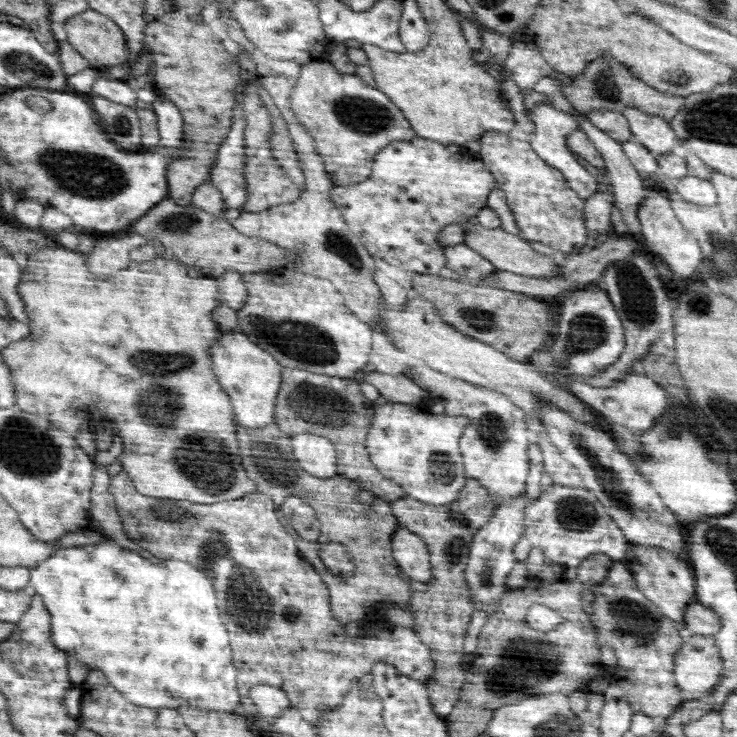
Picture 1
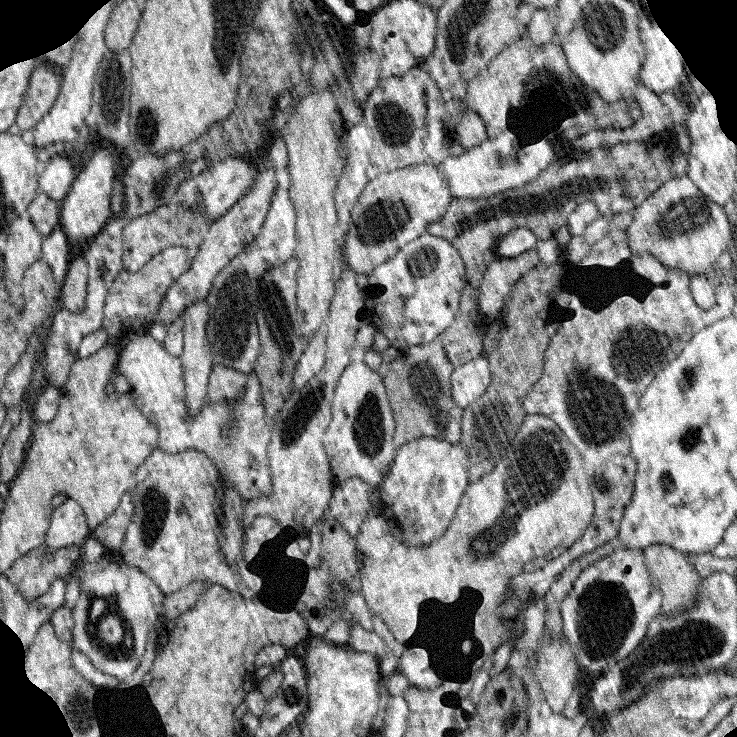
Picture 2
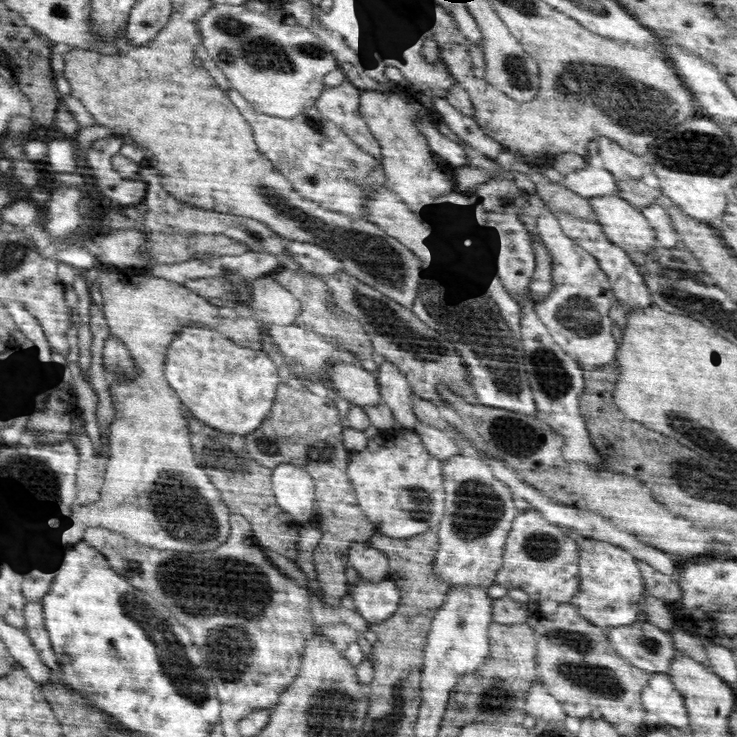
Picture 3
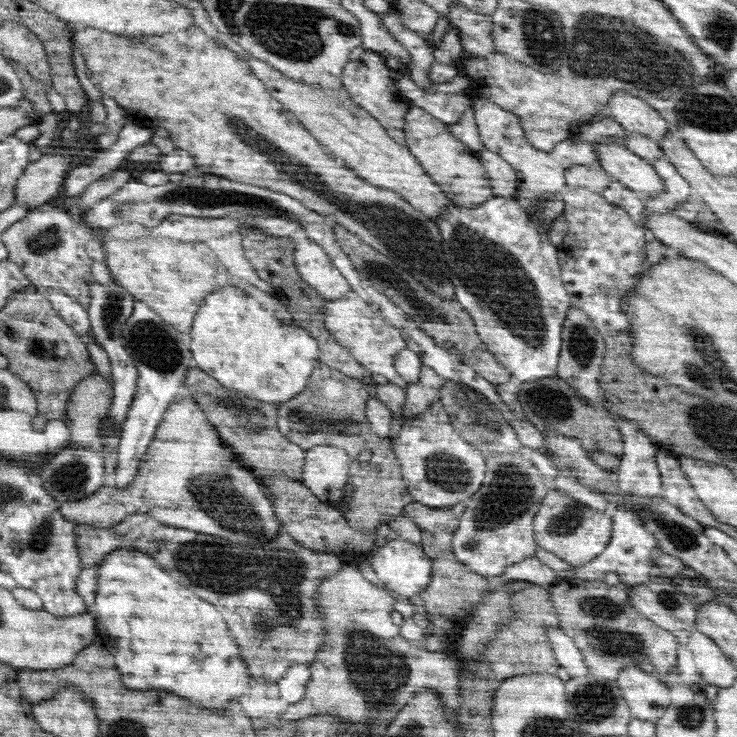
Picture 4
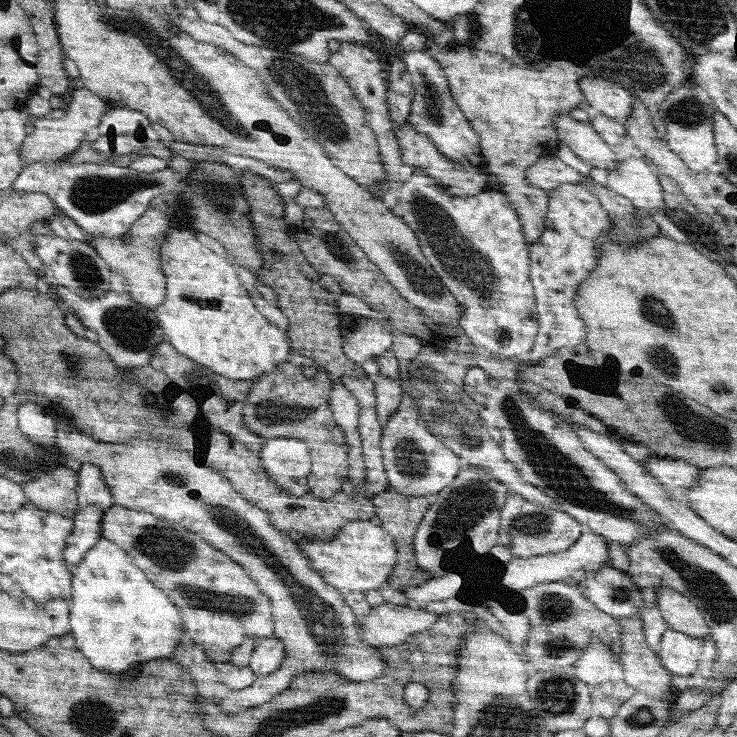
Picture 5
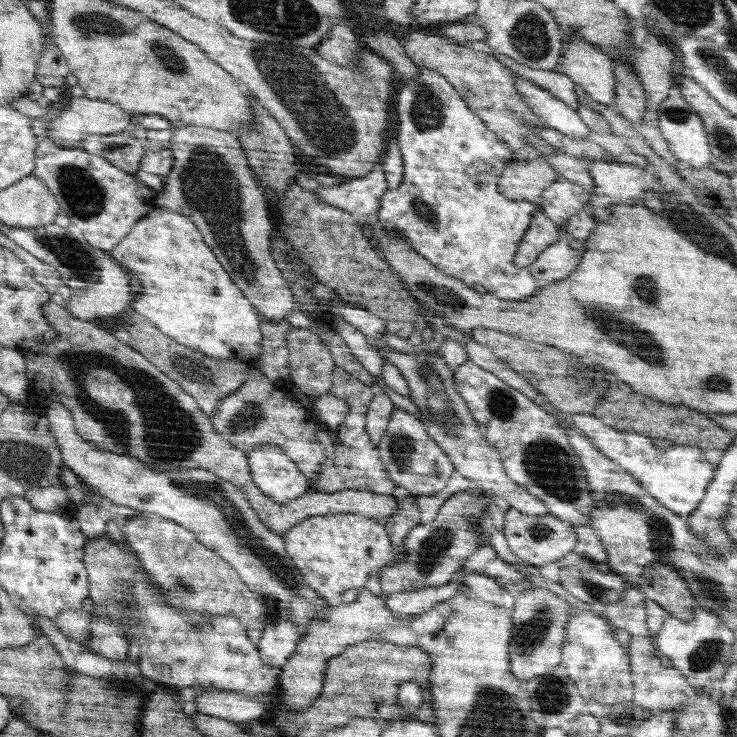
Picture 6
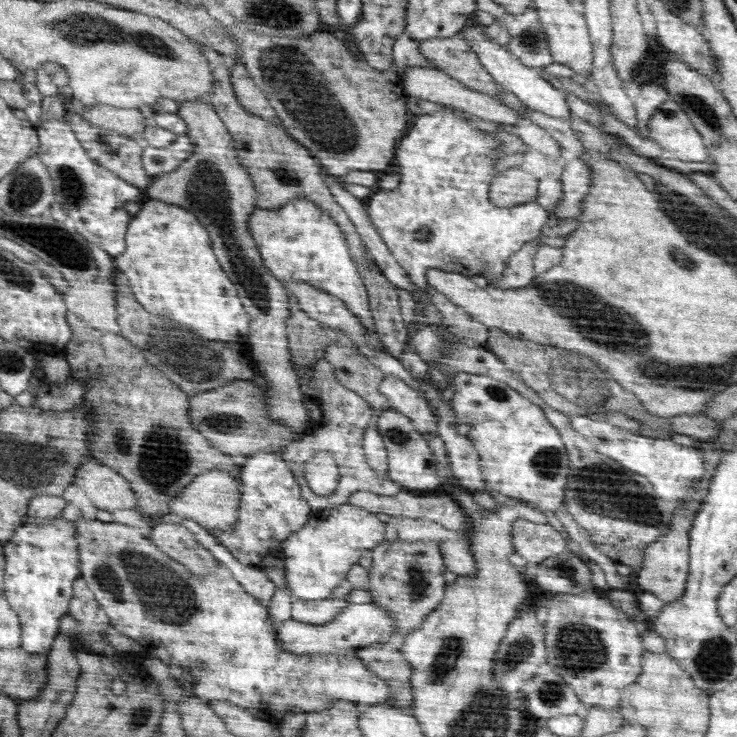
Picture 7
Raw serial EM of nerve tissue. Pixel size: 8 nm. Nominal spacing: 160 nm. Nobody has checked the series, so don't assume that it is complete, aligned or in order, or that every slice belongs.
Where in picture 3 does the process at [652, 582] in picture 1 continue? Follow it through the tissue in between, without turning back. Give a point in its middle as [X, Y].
[610, 593]

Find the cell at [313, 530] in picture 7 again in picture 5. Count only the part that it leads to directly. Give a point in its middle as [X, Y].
[362, 556]

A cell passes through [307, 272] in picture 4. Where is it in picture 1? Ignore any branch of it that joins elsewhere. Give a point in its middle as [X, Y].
[134, 349]

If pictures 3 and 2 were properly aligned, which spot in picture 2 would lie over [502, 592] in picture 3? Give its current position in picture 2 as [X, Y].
[458, 149]

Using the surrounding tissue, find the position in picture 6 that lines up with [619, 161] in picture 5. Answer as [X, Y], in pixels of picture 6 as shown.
[619, 161]

